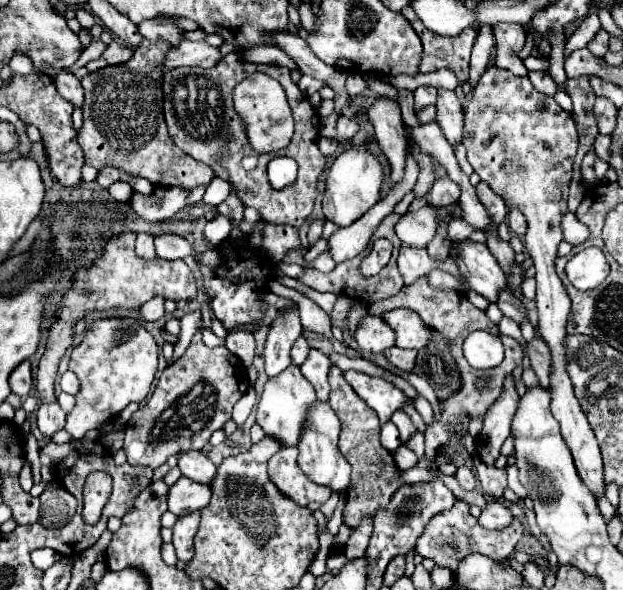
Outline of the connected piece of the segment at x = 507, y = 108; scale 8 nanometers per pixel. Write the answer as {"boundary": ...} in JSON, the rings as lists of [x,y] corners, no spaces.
{"boundary":[[[487,66],[465,104],[463,146],[467,148],[467,160],[479,178],[489,184],[489,188],[499,194],[509,208],[521,210],[527,220],[525,248],[537,270],[537,330],[551,352],[551,374],[547,388],[551,394],[551,414],[561,424],[561,434],[571,448],[581,480],[597,496],[605,492],[603,462],[597,438],[587,422],[587,416],[581,412],[581,406],[573,394],[571,378],[565,370],[565,326],[571,302],[555,270],[557,246],[563,240],[561,218],[567,214],[569,184],[579,146],[577,128],[571,114],[565,112],[553,98],[533,90],[529,78],[517,78],[509,74],[509,70]]]}

